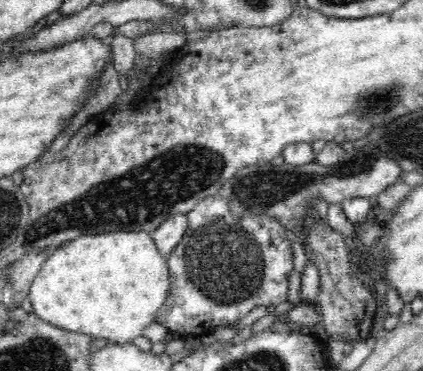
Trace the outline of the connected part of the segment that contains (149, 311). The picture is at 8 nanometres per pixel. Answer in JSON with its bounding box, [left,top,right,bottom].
[28,231,170,344]

